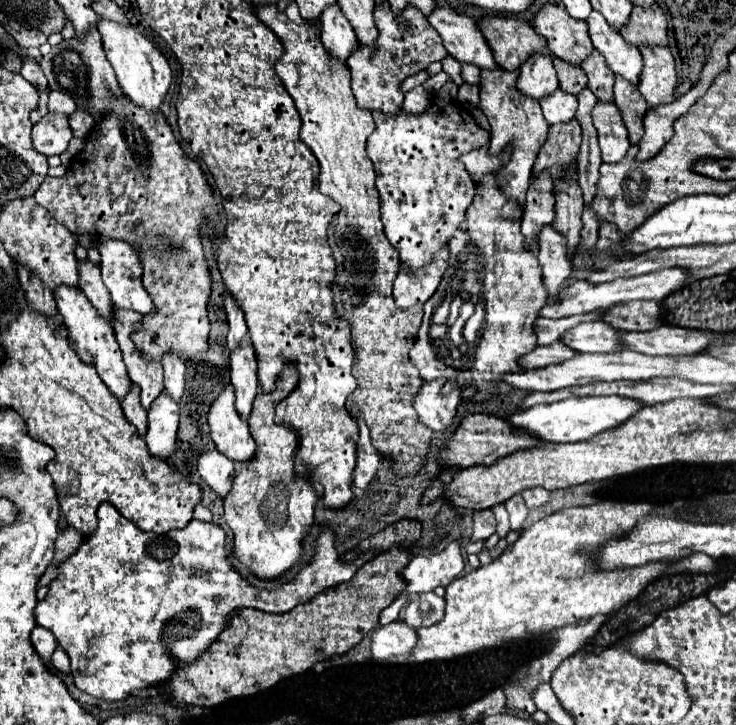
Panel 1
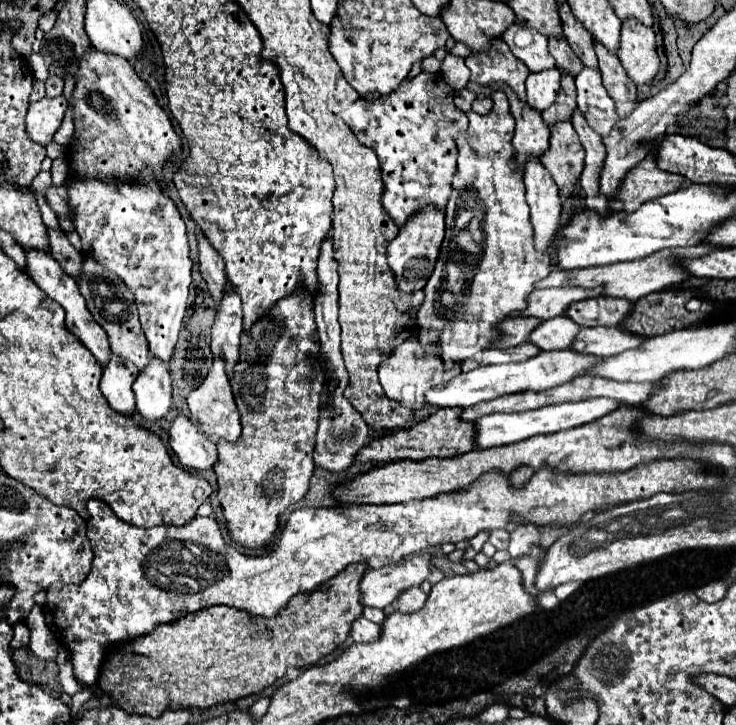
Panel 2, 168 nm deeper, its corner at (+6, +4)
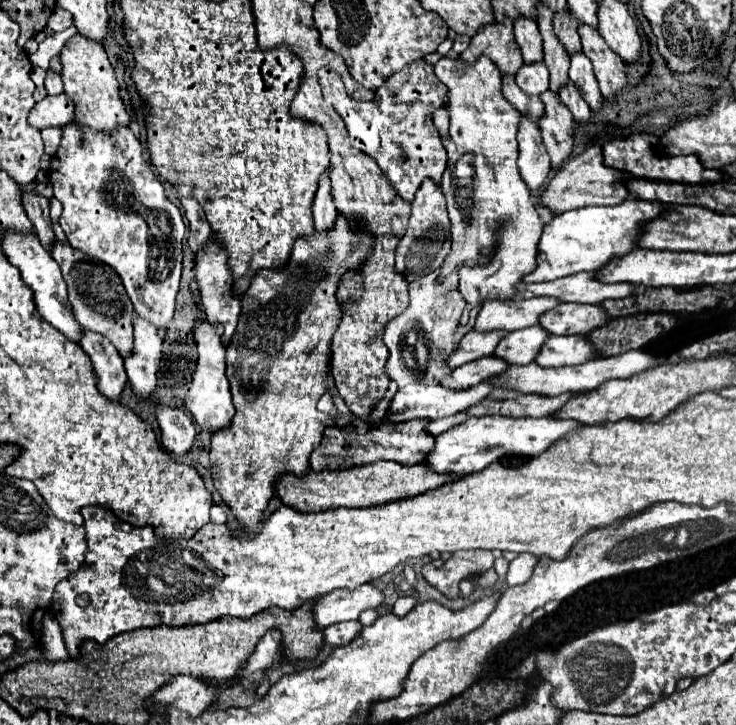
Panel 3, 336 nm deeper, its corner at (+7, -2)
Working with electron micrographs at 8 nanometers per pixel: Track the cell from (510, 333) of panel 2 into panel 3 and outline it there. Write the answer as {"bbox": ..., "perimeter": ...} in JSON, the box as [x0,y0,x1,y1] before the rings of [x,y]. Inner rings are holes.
{"bbox":[448,330,506,368],"perimeter":[[[470,330],[458,350],[448,358],[448,366],[450,368],[458,368],[466,362],[472,362],[472,360],[480,360],[484,356],[492,356],[494,354],[494,348],[498,346],[498,342],[506,336],[506,332],[476,332],[476,330]]]}

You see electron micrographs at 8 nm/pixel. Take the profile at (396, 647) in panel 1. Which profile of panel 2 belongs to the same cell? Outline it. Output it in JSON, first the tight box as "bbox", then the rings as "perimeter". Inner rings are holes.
{"bbox":[349,616,381,642],"perimeter":[[[361,616],[351,624],[349,636],[353,638],[353,642],[375,642],[379,640],[379,632],[381,632],[379,624],[373,624]]]}

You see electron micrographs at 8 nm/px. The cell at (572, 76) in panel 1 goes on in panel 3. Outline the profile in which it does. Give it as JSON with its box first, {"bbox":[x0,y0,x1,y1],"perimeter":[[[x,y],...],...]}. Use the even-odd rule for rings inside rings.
{"bbox":[552,14,582,56],"perimeter":[[[554,14],[554,20],[552,20],[552,26],[554,26],[554,34],[556,38],[562,42],[562,46],[566,48],[566,52],[572,56],[572,54],[578,54],[582,50],[580,46],[580,38],[578,38],[578,26],[580,22],[570,16],[566,18],[564,14]]]}

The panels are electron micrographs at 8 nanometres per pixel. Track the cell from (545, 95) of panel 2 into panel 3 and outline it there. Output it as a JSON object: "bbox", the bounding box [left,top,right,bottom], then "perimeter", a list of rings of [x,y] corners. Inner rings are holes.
{"bbox":[516,62,548,96],"perimeter":[[[536,62],[534,66],[524,64],[522,70],[516,74],[516,84],[528,96],[542,96],[548,90],[548,70],[544,62]]]}

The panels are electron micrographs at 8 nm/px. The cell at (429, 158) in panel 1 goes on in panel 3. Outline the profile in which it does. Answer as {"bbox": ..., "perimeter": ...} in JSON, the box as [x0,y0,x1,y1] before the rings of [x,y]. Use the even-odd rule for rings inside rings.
{"bbox":[318,60,448,202],"perimeter":[[[418,60],[412,66],[406,66],[406,70],[400,74],[392,74],[384,86],[376,90],[374,102],[354,102],[344,92],[344,84],[338,74],[334,74],[330,68],[318,70],[318,82],[326,102],[346,122],[350,144],[376,160],[400,198],[412,202],[416,190],[428,178],[440,184],[448,158],[438,128],[432,122],[432,114],[434,110],[446,106],[448,88],[436,78],[430,64]]]}

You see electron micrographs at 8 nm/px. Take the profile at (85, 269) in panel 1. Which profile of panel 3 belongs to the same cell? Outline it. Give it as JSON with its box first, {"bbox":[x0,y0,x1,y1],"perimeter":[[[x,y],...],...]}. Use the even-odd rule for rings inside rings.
{"bbox":[24,190,56,252],"perimeter":[[[24,190],[24,208],[26,208],[26,214],[28,218],[32,220],[34,224],[34,230],[36,230],[36,236],[38,240],[42,242],[42,246],[50,252],[52,250],[52,244],[56,240],[54,236],[54,230],[52,230],[52,222],[50,222],[50,200],[44,198],[44,196],[36,196],[32,190]]]}

